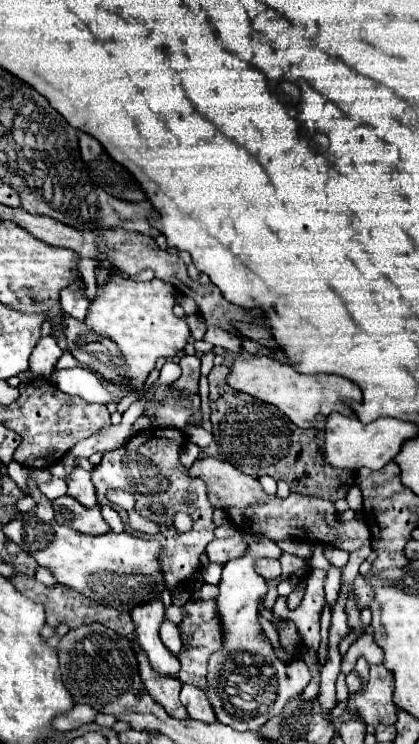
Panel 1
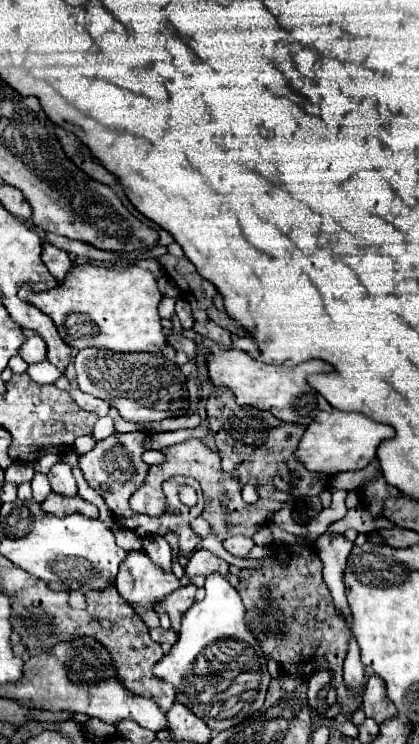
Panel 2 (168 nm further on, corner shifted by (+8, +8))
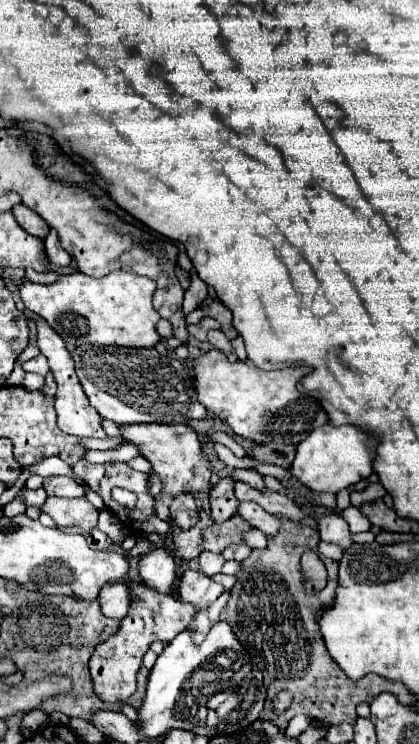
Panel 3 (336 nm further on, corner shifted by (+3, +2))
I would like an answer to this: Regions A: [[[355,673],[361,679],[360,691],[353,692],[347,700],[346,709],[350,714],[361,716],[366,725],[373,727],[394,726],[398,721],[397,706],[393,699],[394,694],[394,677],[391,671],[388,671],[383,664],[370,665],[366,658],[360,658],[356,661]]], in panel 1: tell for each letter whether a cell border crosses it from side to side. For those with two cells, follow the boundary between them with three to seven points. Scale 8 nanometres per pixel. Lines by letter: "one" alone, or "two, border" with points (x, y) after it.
A: two, border (370, 665), (368, 680), (360, 690)

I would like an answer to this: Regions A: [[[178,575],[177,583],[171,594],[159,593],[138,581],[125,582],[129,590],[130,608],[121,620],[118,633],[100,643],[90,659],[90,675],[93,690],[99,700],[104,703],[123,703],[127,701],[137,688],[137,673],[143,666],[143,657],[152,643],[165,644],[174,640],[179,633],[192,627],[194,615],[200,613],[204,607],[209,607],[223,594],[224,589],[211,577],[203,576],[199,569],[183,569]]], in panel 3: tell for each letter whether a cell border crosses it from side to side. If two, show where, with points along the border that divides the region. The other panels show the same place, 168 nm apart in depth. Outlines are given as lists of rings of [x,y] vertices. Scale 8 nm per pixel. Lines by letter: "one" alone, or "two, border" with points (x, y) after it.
A: two, border (171, 594), (189, 603), (195, 613)

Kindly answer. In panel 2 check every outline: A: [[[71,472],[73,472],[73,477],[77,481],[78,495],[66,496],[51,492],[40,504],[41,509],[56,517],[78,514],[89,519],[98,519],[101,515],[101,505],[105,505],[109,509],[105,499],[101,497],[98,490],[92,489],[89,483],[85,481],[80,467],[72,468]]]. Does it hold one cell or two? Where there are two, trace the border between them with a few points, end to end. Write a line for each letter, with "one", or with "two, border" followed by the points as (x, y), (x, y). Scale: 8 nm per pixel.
A: two, border (78, 495), (93, 504), (99, 514)

